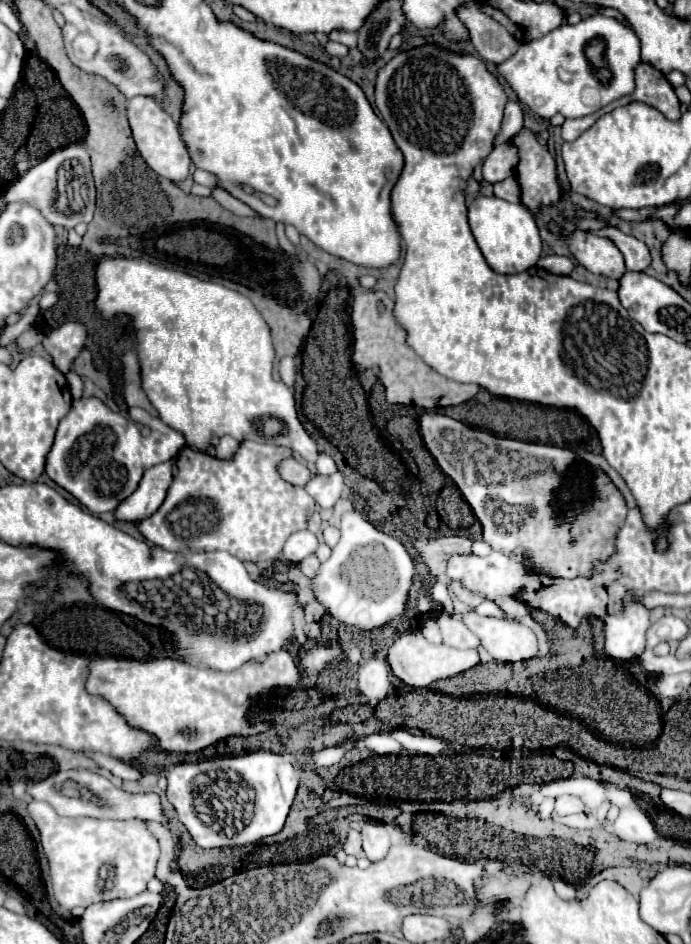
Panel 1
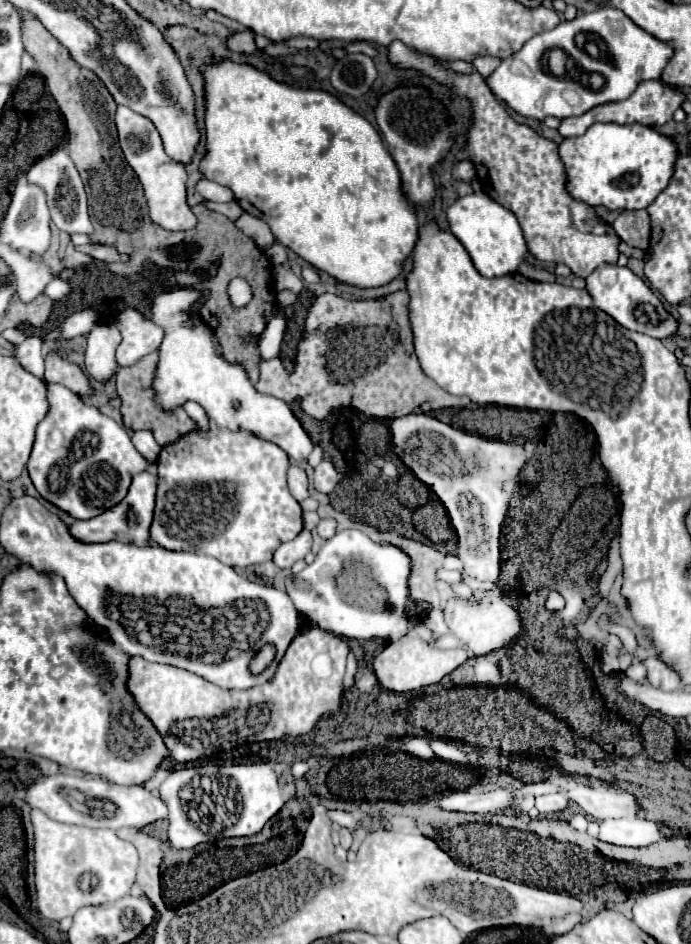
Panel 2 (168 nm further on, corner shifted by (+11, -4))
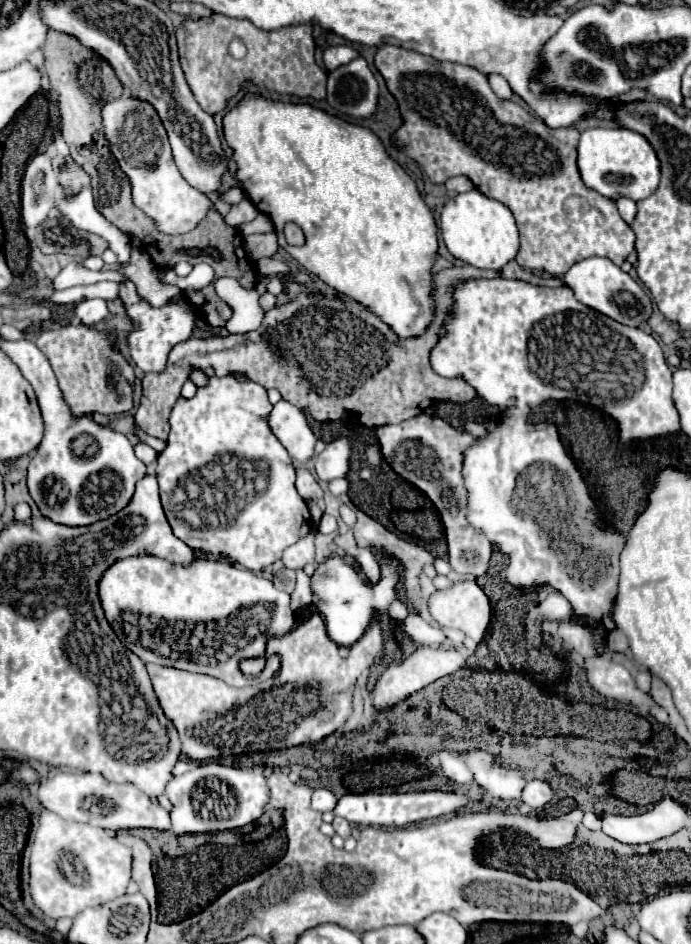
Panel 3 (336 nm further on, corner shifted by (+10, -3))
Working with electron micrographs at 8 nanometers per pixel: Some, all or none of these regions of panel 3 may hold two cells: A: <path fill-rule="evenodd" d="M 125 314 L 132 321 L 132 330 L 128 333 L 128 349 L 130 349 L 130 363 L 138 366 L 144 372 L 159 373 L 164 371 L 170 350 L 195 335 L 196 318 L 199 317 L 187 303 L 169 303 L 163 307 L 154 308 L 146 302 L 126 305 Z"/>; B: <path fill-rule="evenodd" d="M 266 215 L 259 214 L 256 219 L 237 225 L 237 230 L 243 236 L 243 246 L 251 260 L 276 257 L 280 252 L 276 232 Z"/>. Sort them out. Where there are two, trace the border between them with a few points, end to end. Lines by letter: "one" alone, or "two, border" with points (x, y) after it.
A: one
B: two, border (272, 232), (251, 233), (243, 236)

